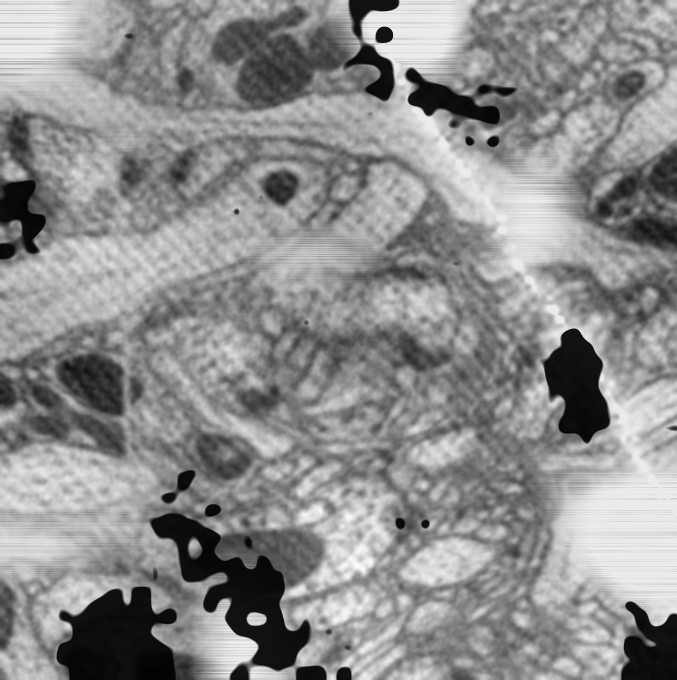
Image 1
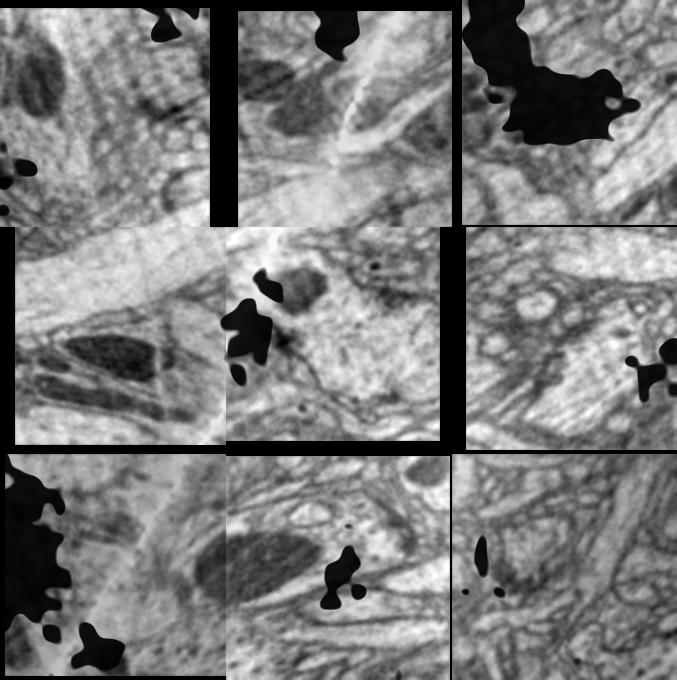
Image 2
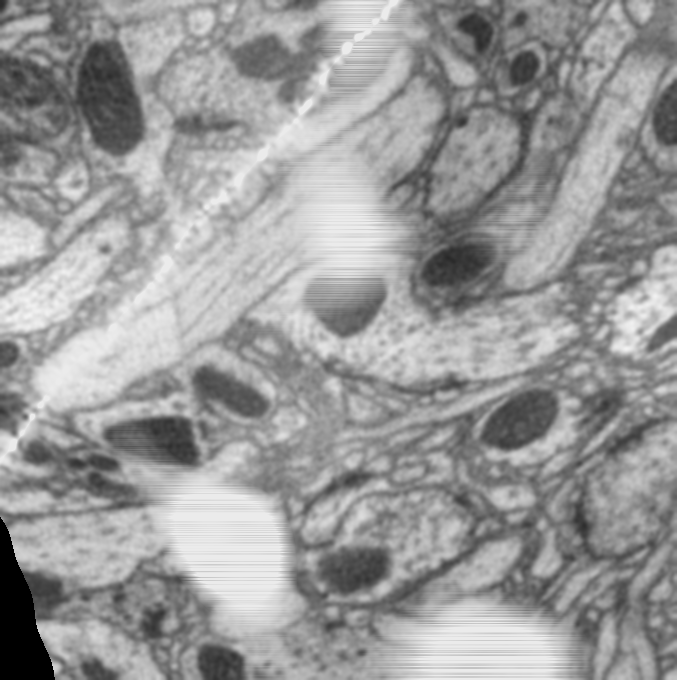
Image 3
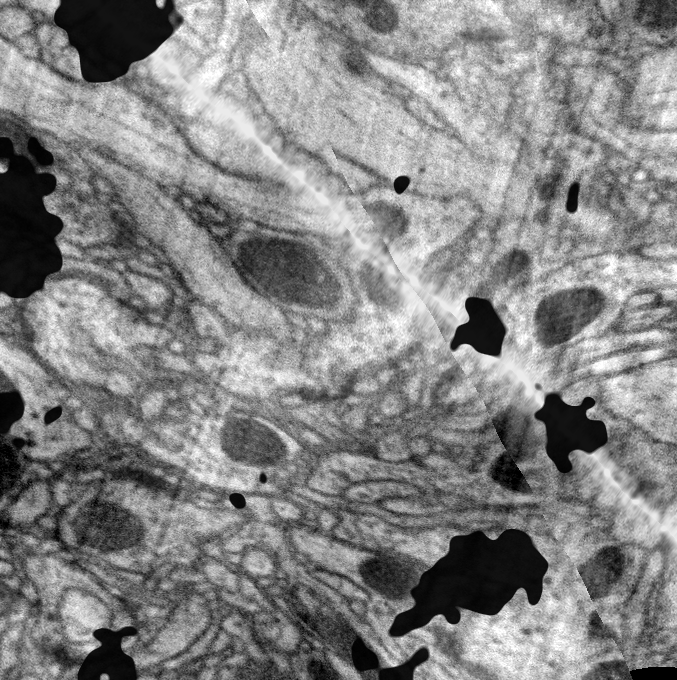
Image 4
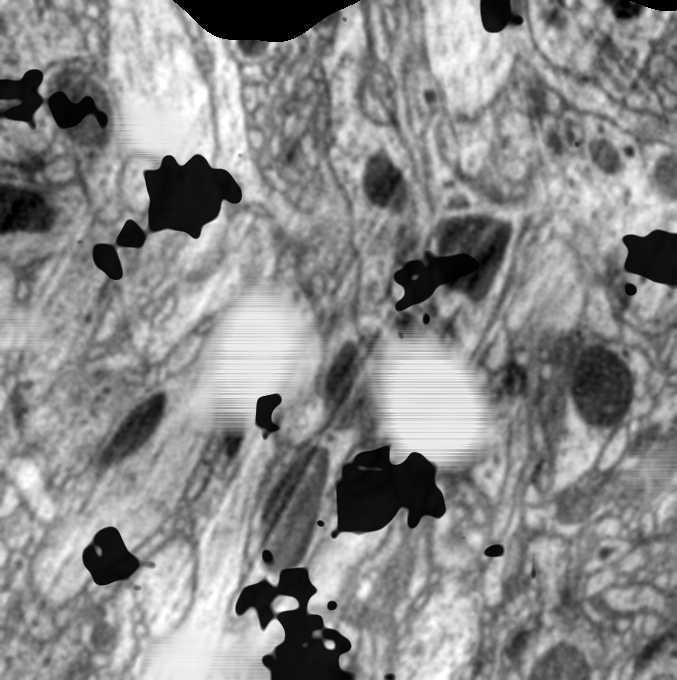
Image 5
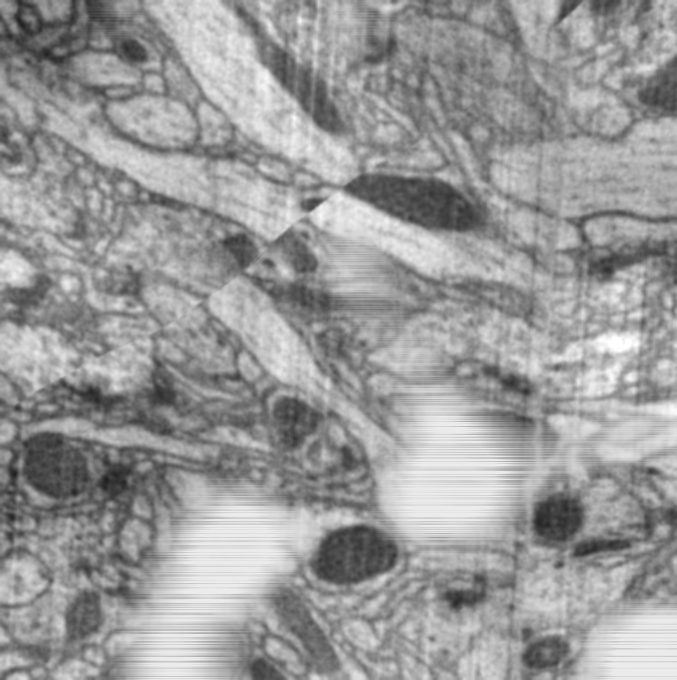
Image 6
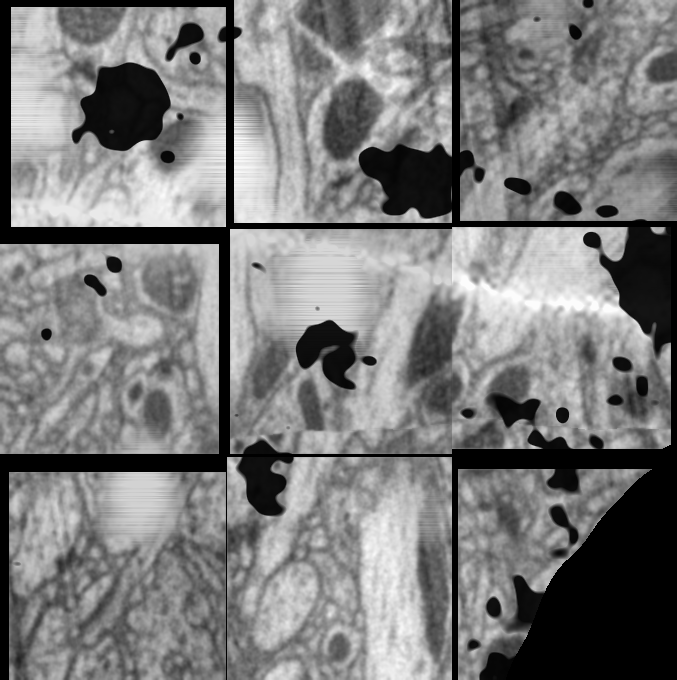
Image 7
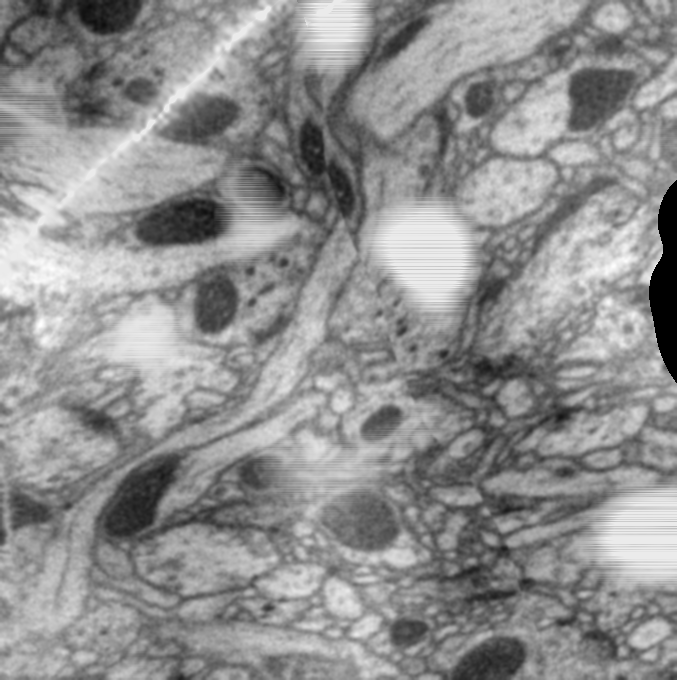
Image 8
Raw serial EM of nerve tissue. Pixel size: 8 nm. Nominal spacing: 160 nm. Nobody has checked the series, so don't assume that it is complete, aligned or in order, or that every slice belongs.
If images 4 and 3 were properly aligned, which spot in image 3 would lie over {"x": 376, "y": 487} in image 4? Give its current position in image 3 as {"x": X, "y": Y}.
{"x": 404, "y": 492}

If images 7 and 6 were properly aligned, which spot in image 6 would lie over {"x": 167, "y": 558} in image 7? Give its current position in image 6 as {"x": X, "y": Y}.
{"x": 82, "y": 249}

